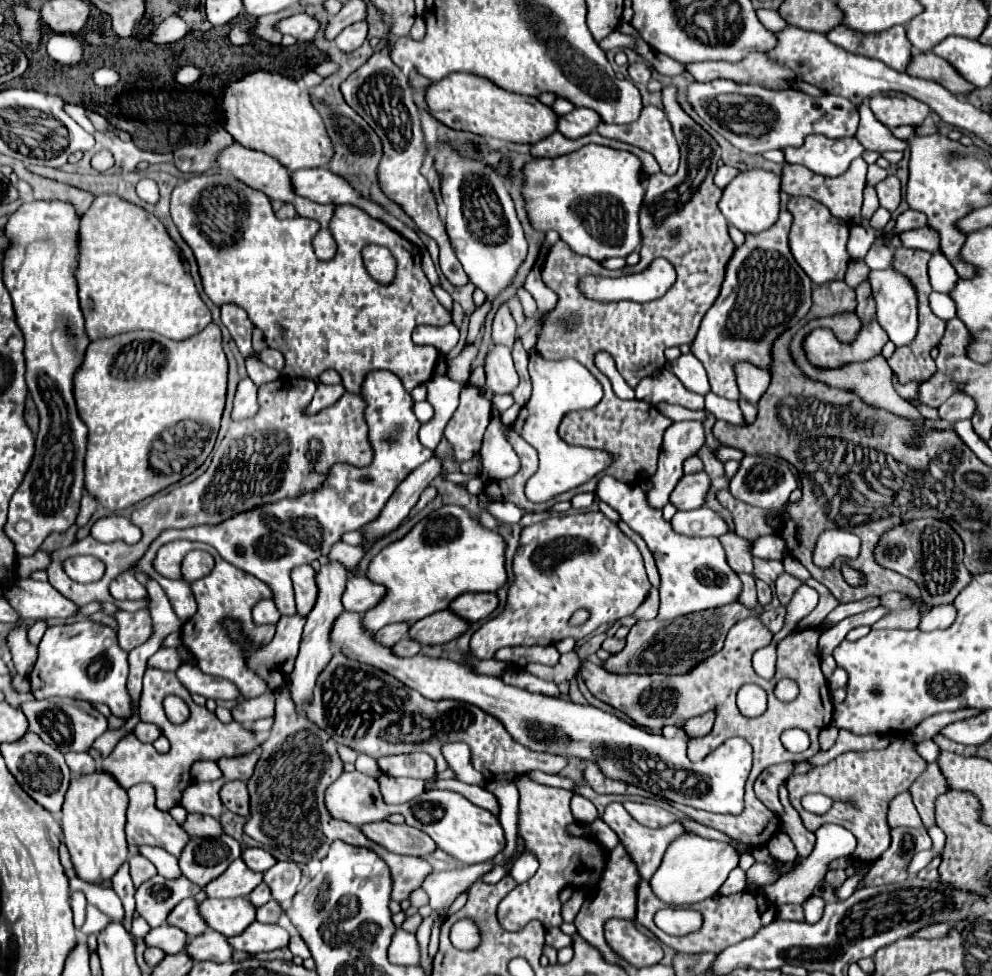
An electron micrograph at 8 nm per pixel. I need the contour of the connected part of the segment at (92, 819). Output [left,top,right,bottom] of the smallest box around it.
[63,768,127,884]

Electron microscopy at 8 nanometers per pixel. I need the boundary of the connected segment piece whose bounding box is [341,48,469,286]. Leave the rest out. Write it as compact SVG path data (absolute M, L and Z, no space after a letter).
M389 48L375 52L361 68L357 68L343 84L341 94L345 102L365 118L365 122L379 134L383 146L383 158L377 168L377 184L381 192L395 204L403 208L403 212L417 224L421 232L435 238L441 248L441 270L447 280L455 286L467 284L467 274L463 272L455 252L451 250L449 238L445 234L445 226L437 216L437 204L431 196L429 184L425 176L419 172L425 160L425 136L419 122L419 108L411 100L411 88L407 84L405 74L393 66L389 60Z

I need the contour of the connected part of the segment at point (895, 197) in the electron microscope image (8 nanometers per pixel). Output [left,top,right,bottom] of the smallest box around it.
[875,174,901,212]

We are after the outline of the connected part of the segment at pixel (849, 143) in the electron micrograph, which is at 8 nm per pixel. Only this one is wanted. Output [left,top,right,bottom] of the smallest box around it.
[785,134,863,176]

